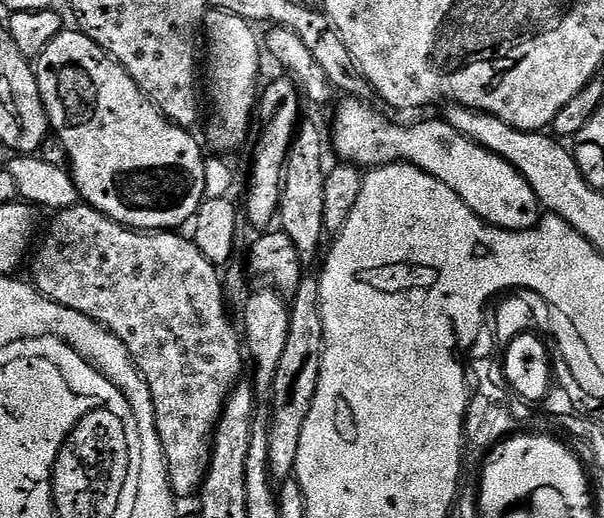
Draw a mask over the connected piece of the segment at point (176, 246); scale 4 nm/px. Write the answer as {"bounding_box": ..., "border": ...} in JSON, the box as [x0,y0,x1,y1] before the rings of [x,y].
{"bounding_box":[29,204,245,500],"border":[[[76,204],[74,206],[65,207],[60,209],[56,213],[55,219],[47,226],[47,231],[43,234],[43,239],[38,239],[37,245],[34,247],[33,256],[35,254],[35,259],[31,262],[31,275],[29,275],[30,281],[33,283],[36,290],[38,290],[41,296],[45,296],[49,300],[53,300],[57,304],[61,304],[65,308],[73,308],[73,312],[81,312],[85,316],[89,316],[97,324],[104,326],[109,332],[113,332],[113,336],[117,336],[117,340],[121,340],[121,344],[125,344],[125,348],[129,352],[129,356],[133,360],[133,364],[141,372],[141,376],[145,380],[145,384],[149,384],[149,392],[153,396],[153,412],[156,416],[156,435],[161,436],[161,448],[165,450],[165,460],[167,461],[167,471],[169,472],[169,484],[171,485],[171,490],[174,492],[176,499],[183,500],[192,494],[192,496],[198,495],[200,493],[203,482],[207,479],[207,469],[211,463],[211,443],[215,436],[215,426],[219,422],[219,418],[223,415],[223,406],[227,402],[227,395],[235,389],[237,383],[240,381],[241,375],[239,372],[243,368],[243,362],[245,366],[245,346],[241,341],[240,331],[231,323],[231,318],[227,315],[227,302],[228,299],[225,297],[225,282],[221,277],[220,271],[216,266],[213,265],[209,260],[205,260],[205,256],[201,256],[201,248],[197,248],[197,244],[190,237],[182,238],[182,233],[179,232],[140,232],[138,230],[130,229],[126,226],[122,226],[119,222],[114,222],[111,218],[106,218],[101,212],[97,212],[92,208],[92,206],[86,204]]]}

